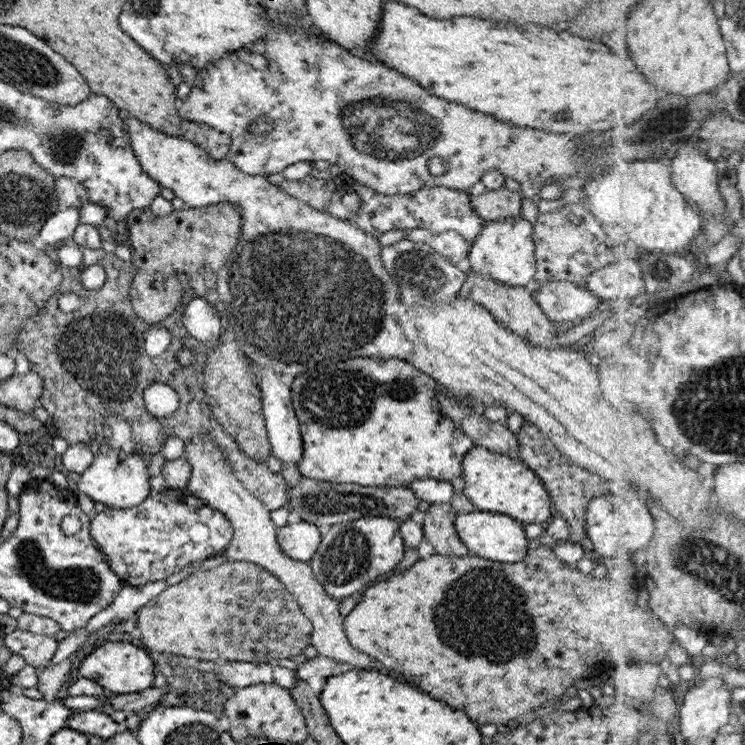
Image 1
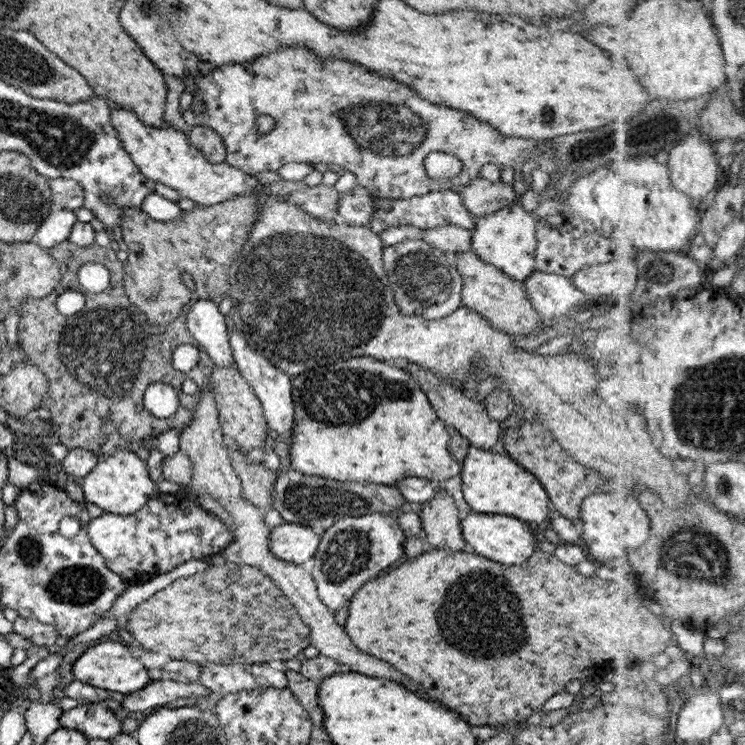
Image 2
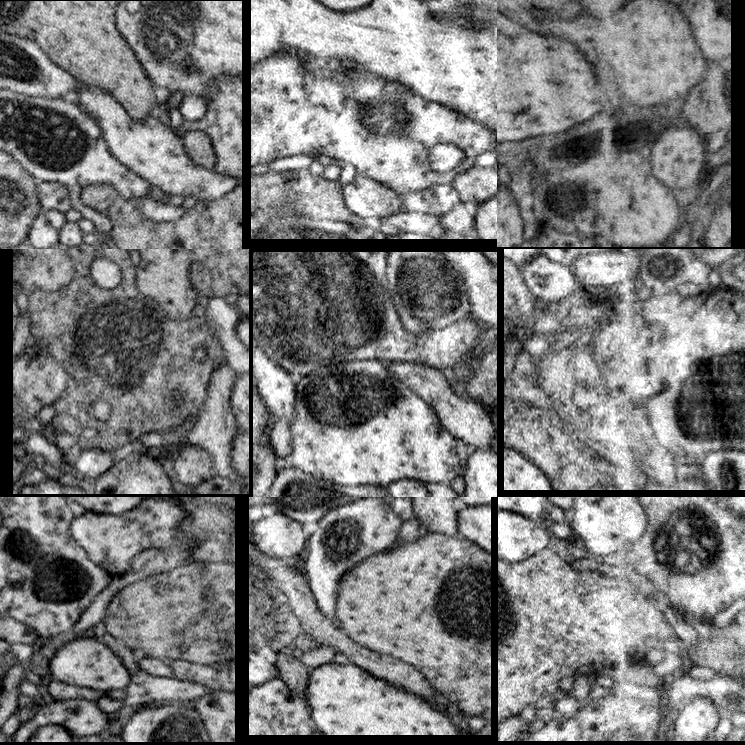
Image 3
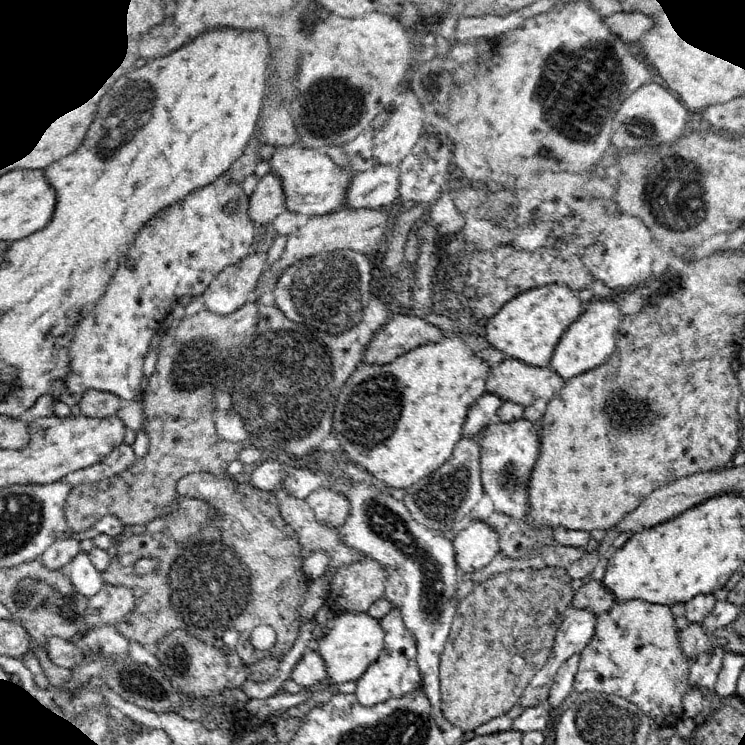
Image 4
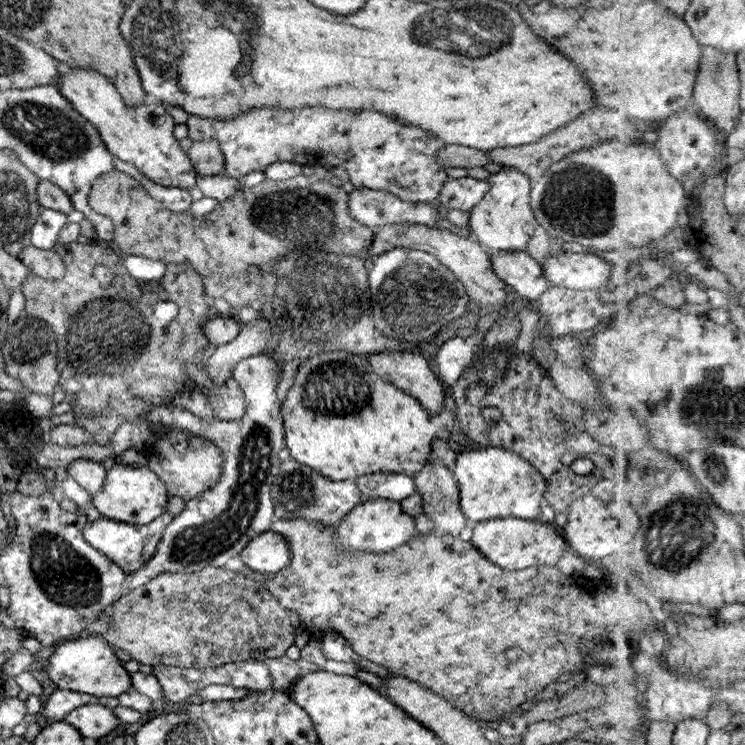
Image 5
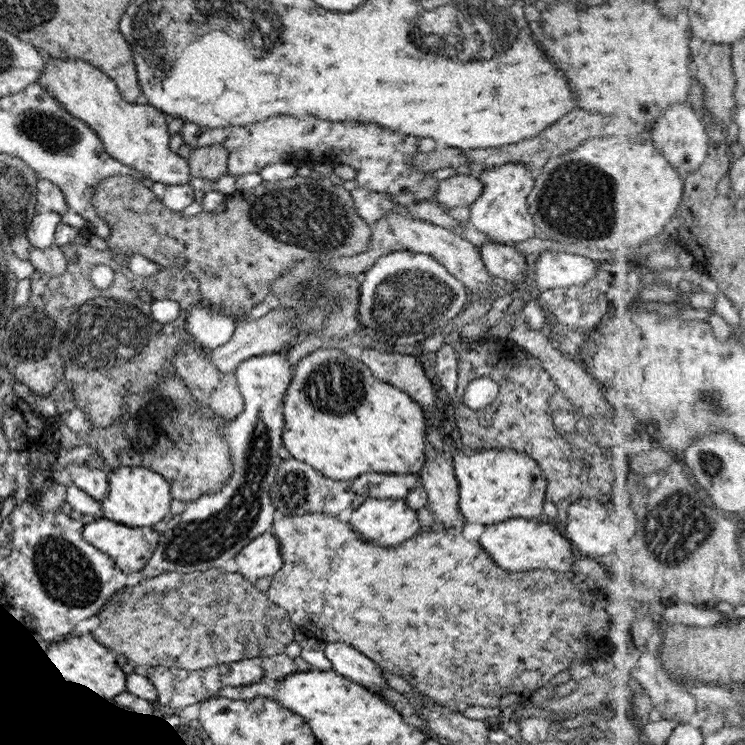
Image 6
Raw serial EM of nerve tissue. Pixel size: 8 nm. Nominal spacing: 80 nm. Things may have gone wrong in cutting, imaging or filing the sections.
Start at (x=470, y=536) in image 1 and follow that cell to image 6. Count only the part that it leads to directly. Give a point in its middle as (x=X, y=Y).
(x=514, y=545)

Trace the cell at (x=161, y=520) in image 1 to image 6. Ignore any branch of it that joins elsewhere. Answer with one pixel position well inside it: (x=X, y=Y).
(x=130, y=549)

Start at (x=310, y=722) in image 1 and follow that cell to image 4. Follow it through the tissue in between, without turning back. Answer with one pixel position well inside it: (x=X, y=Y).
(x=592, y=597)

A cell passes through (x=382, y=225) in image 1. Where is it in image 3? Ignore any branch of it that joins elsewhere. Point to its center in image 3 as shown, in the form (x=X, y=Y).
(x=438, y=200)

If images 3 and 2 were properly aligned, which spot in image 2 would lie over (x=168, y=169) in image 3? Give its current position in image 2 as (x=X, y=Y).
(x=175, y=168)

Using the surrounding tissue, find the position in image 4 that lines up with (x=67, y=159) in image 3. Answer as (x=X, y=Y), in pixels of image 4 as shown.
(x=35, y=519)

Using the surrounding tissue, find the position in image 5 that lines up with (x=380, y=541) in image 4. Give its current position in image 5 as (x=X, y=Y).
(x=232, y=465)

